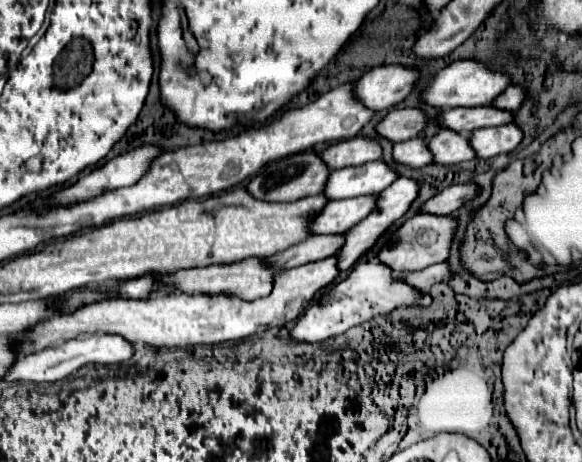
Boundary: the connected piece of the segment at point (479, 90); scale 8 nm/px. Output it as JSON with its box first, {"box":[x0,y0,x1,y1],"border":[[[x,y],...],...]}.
{"box":[421,60,509,110],"border":[[[457,60],[435,74],[435,78],[421,88],[421,102],[439,110],[445,108],[475,108],[489,106],[495,96],[499,96],[509,86],[509,78],[501,72],[489,70],[485,64],[475,60]]]}

